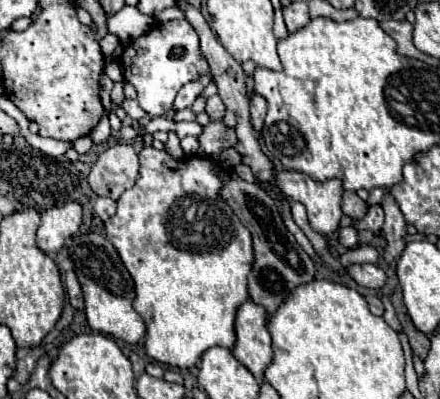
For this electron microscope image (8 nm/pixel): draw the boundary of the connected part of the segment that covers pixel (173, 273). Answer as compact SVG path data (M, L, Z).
M144 148L138 152L140 158L140 176L136 180L136 184L124 192L118 198L118 212L108 220L108 234L106 238L114 244L114 248L118 250L122 264L126 266L126 270L130 272L130 276L134 278L134 288L136 288L136 300L134 300L134 310L144 318L146 322L146 354L150 358L154 358L156 362L174 366L174 368L192 368L202 354L212 348L212 346L222 346L222 348L234 348L236 344L236 332L234 332L234 318L238 308L250 298L248 296L248 274L252 270L254 264L254 248L252 248L252 234L250 230L238 220L238 216L234 214L234 210L226 204L226 200L220 196L220 188L222 188L222 176L216 174L212 162L204 156L188 156L188 158L174 158L166 152L160 152L156 148Z

